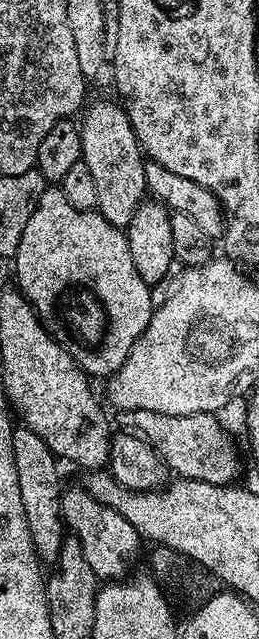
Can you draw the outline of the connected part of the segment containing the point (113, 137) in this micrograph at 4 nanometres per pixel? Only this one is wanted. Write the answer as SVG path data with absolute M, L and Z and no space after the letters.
M119 101L96 102L90 106L83 111L84 122L81 121L79 127L82 160L94 175L94 189L98 191L96 209L110 220L110 224L127 228L134 220L134 212L146 198L146 155Z

